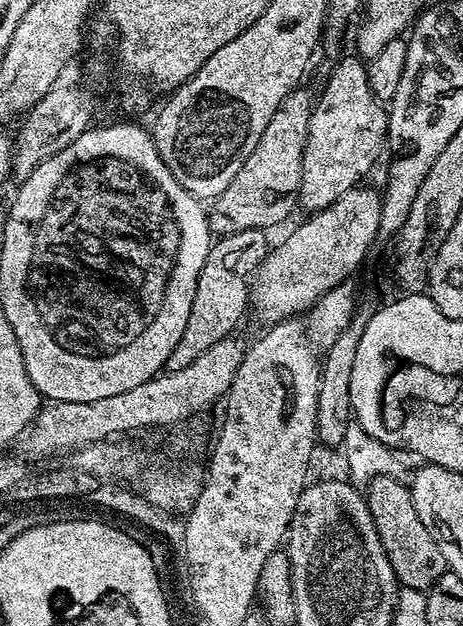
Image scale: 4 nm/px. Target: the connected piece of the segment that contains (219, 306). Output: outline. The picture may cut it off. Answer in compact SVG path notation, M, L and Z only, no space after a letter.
M234 230L229 234L233 235L219 240L218 243L216 240L210 246L209 256L203 265L199 281L197 282L197 288L195 289L195 301L191 301L191 317L187 317L187 326L183 328L183 337L179 337L179 345L175 345L175 349L171 349L171 357L167 357L164 365L165 371L187 369L187 365L191 365L191 361L195 361L195 357L207 353L207 349L211 349L211 345L215 345L220 339L232 336L237 331L237 322L245 315L245 307L247 311L247 308L250 306L249 289L251 280L253 274L257 271L257 267L265 259L265 252L267 250L264 233L263 230Z

